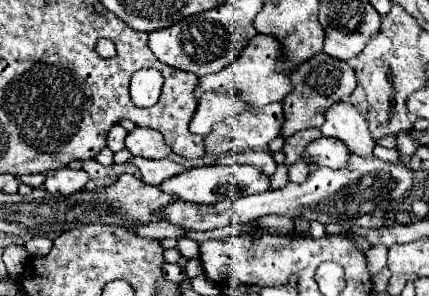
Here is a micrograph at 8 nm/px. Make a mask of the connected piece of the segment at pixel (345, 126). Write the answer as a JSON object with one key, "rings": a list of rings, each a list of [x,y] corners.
{"rings":[[[343,101],[343,105],[333,105],[333,109],[329,109],[329,113],[325,117],[327,117],[327,121],[321,127],[325,137],[335,137],[335,139],[343,141],[347,145],[349,153],[353,153],[353,155],[359,155],[359,157],[373,155],[375,141],[369,135],[367,121],[359,113],[359,109],[355,109],[351,103]]]}

